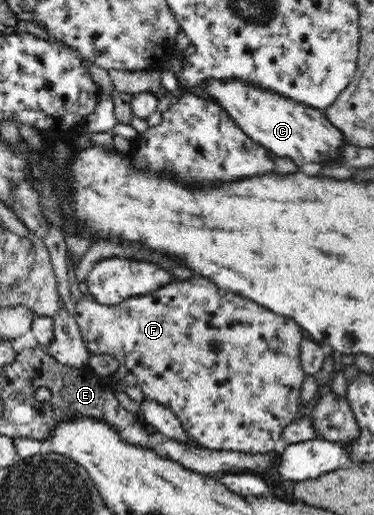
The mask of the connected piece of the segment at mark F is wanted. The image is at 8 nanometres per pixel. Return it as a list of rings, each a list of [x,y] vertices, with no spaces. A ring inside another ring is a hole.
[[[195,275],[193,279],[190,278],[189,280],[177,279],[163,285],[161,289],[156,289],[153,293],[129,297],[115,305],[101,305],[93,299],[93,296],[81,294],[78,300],[75,300],[75,313],[77,313],[76,323],[90,353],[108,353],[117,359],[121,365],[125,365],[128,371],[135,375],[137,384],[147,398],[173,410],[192,444],[196,447],[213,451],[229,450],[239,453],[253,453],[254,455],[271,453],[275,449],[275,441],[282,439],[283,428],[300,415],[299,410],[302,407],[301,385],[303,385],[303,379],[306,375],[300,362],[300,345],[306,336],[305,331],[293,319],[279,316],[253,300],[221,289],[205,277]]]

